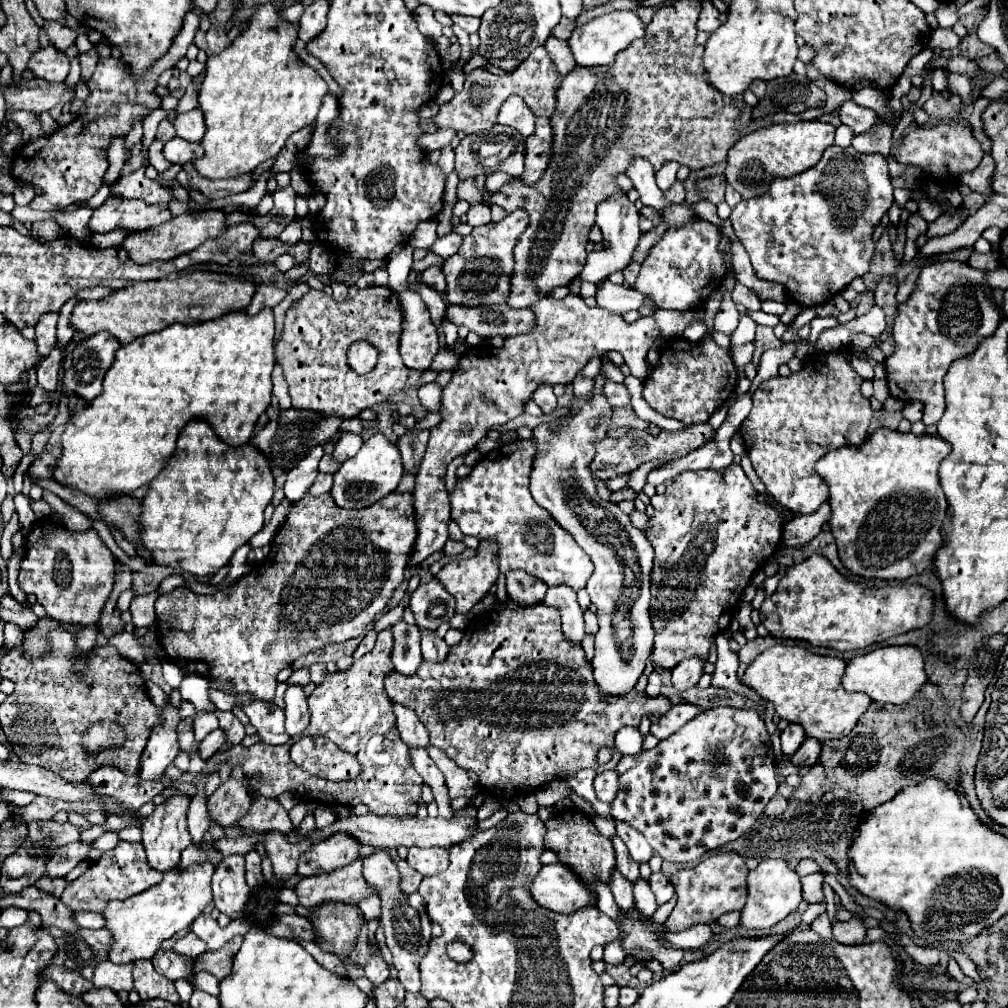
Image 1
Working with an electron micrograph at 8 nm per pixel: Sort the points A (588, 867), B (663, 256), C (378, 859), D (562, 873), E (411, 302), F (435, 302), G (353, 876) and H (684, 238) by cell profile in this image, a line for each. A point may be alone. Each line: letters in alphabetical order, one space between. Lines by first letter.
A
B H
C
D
E
F
G

